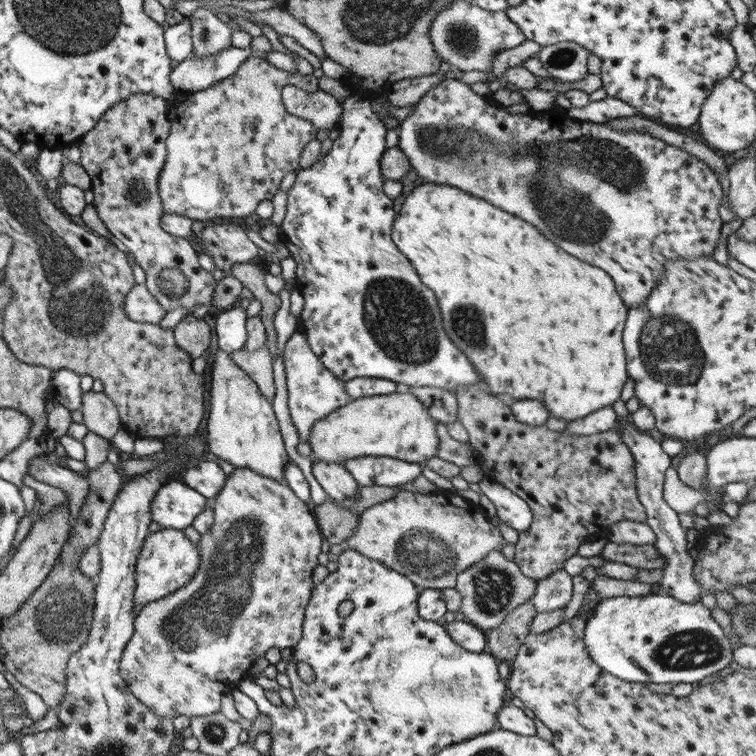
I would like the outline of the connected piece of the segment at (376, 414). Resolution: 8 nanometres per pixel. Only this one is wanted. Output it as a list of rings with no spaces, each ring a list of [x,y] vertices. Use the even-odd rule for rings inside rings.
[[[402,388],[396,393],[362,397],[337,408],[326,418],[314,423],[311,435],[306,442],[312,447],[313,461],[324,461],[344,464],[348,459],[358,457],[390,457],[393,459],[415,462],[423,465],[429,458],[437,456],[439,436],[437,421],[429,413],[428,408],[406,389]]]

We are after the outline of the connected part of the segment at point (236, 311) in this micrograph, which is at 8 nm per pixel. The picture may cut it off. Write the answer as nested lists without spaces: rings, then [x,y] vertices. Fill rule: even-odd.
[[[240,307],[216,312],[214,333],[216,333],[216,342],[220,350],[232,353],[243,348],[248,340],[246,320],[245,311]]]

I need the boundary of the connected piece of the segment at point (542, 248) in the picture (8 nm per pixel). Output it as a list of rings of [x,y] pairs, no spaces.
[[[422,182],[417,185],[406,196],[400,210],[396,213],[391,237],[400,252],[412,262],[420,280],[428,288],[434,290],[438,304],[440,304],[440,310],[442,310],[442,318],[444,318],[442,326],[446,335],[472,361],[472,364],[481,374],[484,384],[486,384],[484,388],[491,395],[508,394],[517,401],[526,399],[540,402],[542,406],[548,408],[551,417],[568,422],[577,418],[584,418],[584,416],[588,416],[600,408],[612,407],[620,399],[622,388],[624,388],[624,383],[628,380],[629,375],[625,348],[622,346],[622,330],[624,330],[629,309],[620,299],[620,294],[612,278],[604,270],[591,266],[574,256],[570,256],[568,252],[560,250],[554,242],[544,238],[536,226],[522,222],[514,214],[508,214],[508,212],[484,202],[483,198],[472,196],[445,183]]]

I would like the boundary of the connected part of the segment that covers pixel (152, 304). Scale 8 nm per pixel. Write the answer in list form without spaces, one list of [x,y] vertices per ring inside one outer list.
[[[145,284],[135,285],[126,294],[123,309],[128,319],[150,325],[159,325],[167,314],[167,310],[150,295]]]

